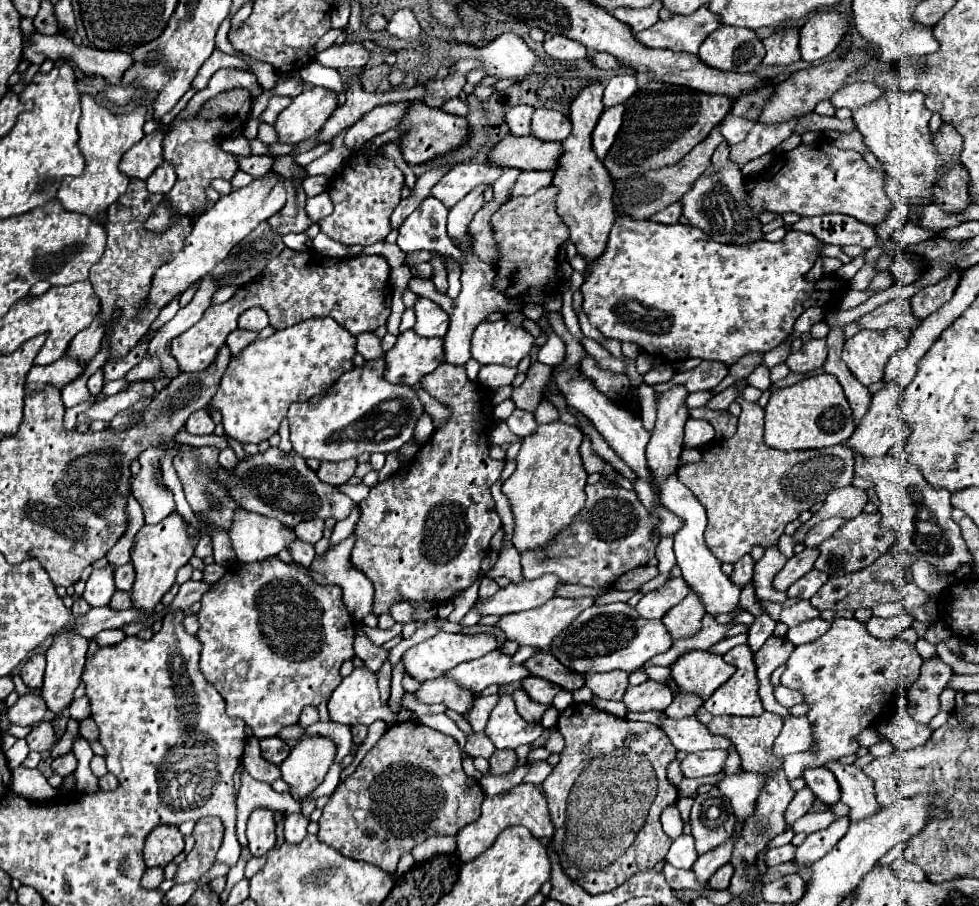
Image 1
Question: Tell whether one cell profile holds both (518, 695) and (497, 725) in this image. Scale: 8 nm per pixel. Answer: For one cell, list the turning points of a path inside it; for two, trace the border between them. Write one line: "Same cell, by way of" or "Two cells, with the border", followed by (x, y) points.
Two cells, with the border (509, 695), (514, 700), (518, 713), (526, 721), (529, 721), (529, 724), (540, 723)

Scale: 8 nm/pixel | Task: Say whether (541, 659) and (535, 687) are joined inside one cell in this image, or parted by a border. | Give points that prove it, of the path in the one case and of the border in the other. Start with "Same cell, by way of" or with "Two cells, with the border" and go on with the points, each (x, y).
Two cells, with the border (530, 675), (541, 677), (545, 680), (551, 681), (553, 684), (560, 685), (560, 687), (563, 687), (563, 690)

